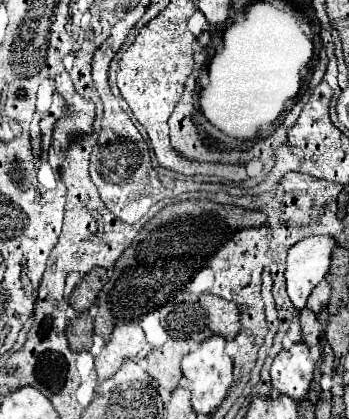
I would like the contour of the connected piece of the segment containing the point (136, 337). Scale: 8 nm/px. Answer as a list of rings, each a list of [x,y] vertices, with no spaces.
[[[136,322],[120,324],[112,330],[110,340],[102,352],[94,358],[98,380],[106,380],[122,366],[124,360],[140,360],[150,352],[150,344],[144,338],[144,330]]]

